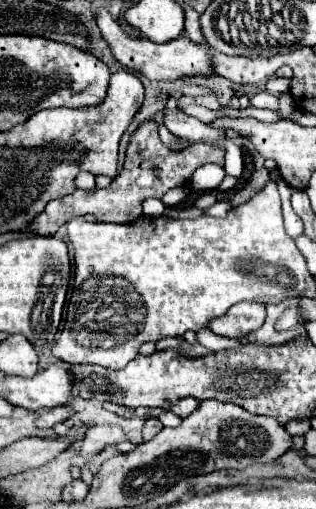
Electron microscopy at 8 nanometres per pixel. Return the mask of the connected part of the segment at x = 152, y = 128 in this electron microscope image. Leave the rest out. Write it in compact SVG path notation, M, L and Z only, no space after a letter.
M150 119L144 121L130 137L128 149L126 149L126 161L122 171L112 179L112 185L106 189L76 189L72 195L62 197L58 201L52 201L32 225L28 225L28 231L34 235L54 235L60 225L80 217L80 215L94 215L98 221L108 223L130 223L132 219L138 219L142 215L142 201L148 197L162 199L162 195L172 187L182 187L188 183L190 175L206 165L206 163L218 163L224 165L224 149L222 147L210 147L206 143L194 143L192 147L184 151L172 151L168 149L158 135L158 125Z

